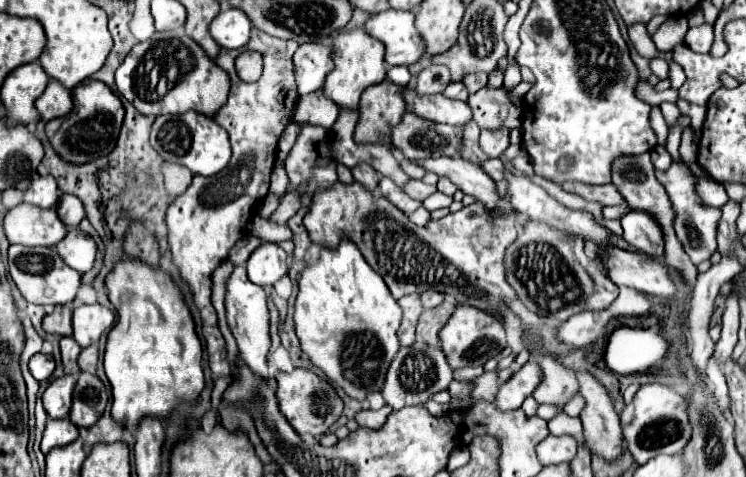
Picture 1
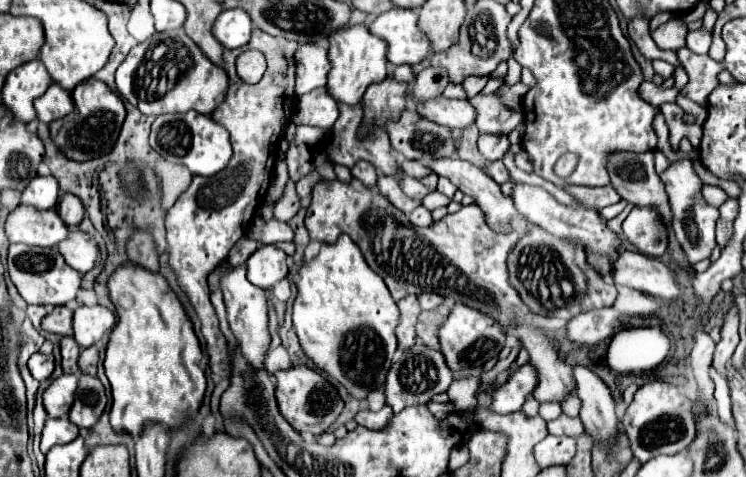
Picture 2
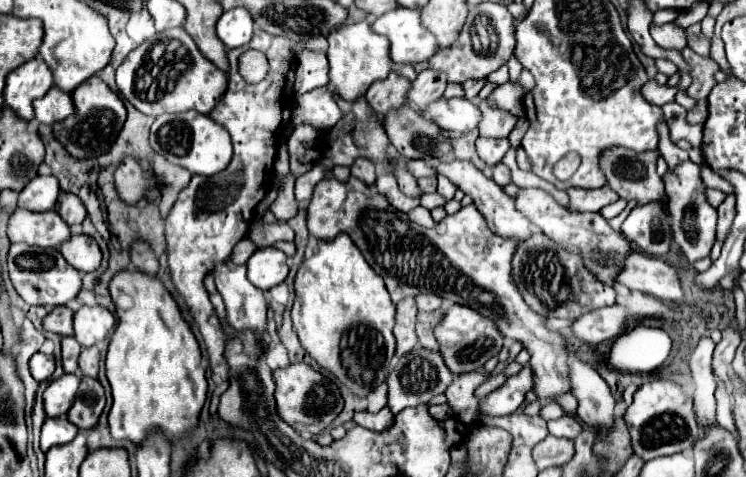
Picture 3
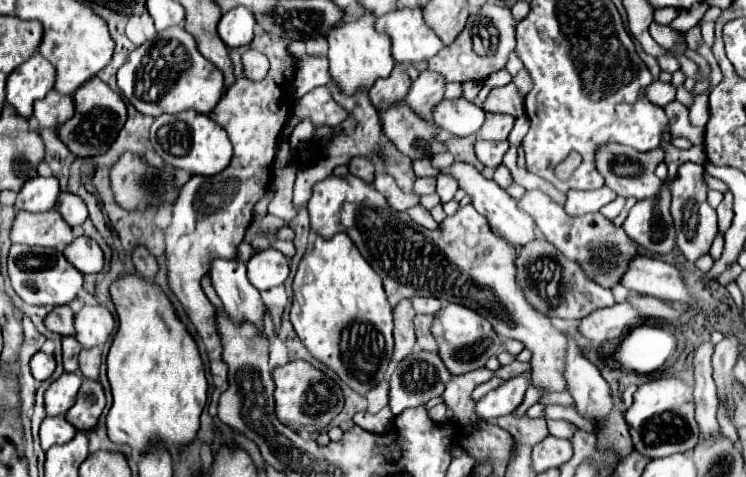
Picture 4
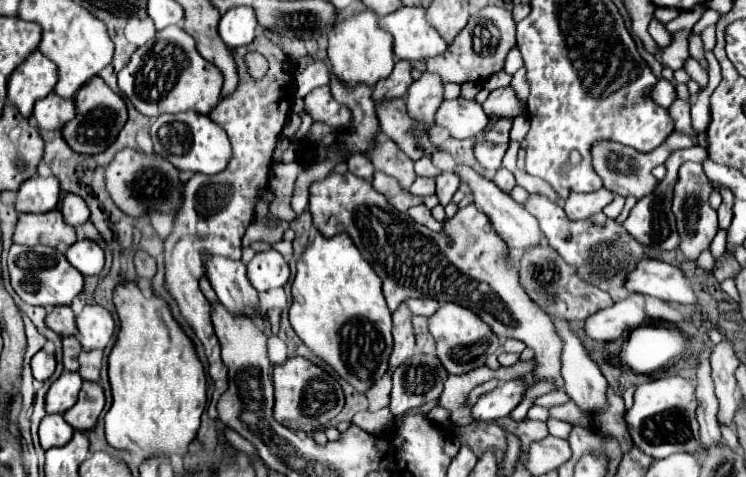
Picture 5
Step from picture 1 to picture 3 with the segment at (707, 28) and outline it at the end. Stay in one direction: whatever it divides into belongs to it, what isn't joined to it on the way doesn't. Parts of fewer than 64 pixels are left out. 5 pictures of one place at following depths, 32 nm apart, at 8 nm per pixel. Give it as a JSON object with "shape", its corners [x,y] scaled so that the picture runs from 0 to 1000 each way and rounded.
{"shape":[[[941,67],[933,71],[933,75],[928,75],[928,80],[922,80],[922,96],[925,96],[933,113],[944,113],[944,117],[952,113],[952,84],[949,84]]]}

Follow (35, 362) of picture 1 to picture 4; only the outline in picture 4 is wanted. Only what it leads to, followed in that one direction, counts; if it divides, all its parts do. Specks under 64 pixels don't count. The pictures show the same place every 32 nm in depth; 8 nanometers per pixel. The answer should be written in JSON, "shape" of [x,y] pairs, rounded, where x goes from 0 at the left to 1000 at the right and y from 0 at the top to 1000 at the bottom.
{"shape":[[[48,738],[40,755],[40,776],[48,797],[64,797],[75,771],[72,746],[62,746],[59,738]]]}

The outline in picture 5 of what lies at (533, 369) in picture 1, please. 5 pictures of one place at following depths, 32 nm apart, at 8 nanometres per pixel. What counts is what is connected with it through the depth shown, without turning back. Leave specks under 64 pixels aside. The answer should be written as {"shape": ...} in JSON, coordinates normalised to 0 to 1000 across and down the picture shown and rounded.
{"shape":[[[700,792],[673,801],[660,822],[643,830],[643,839],[633,851],[633,872],[649,885],[662,885],[673,872],[681,872],[702,834],[702,818],[705,805]]]}

